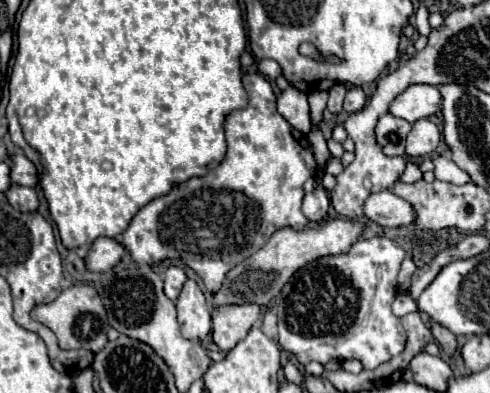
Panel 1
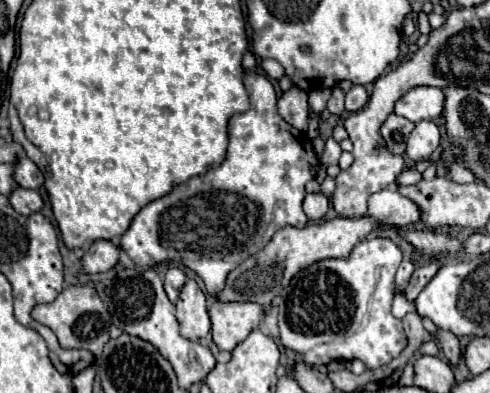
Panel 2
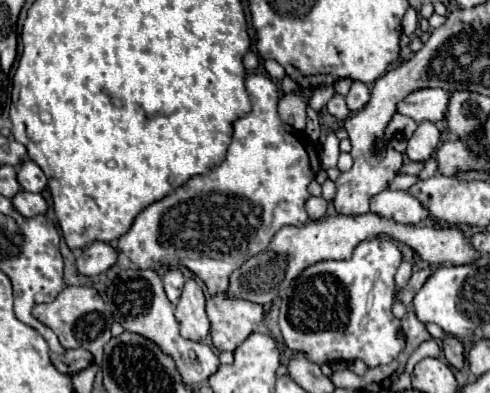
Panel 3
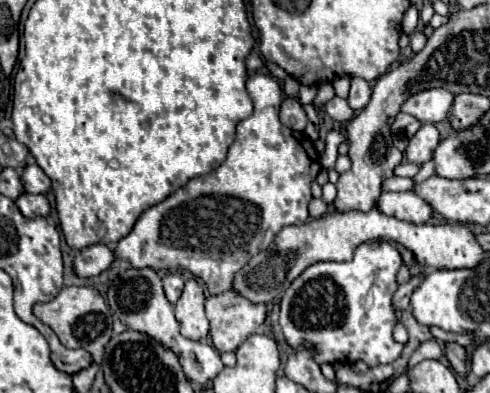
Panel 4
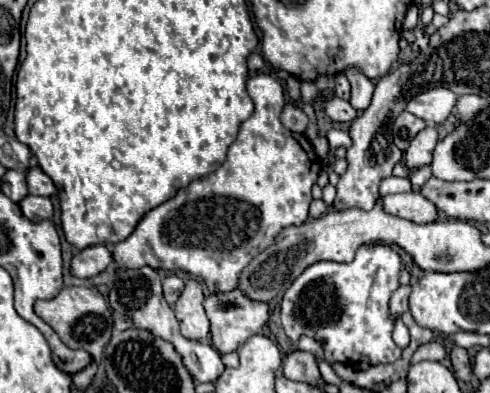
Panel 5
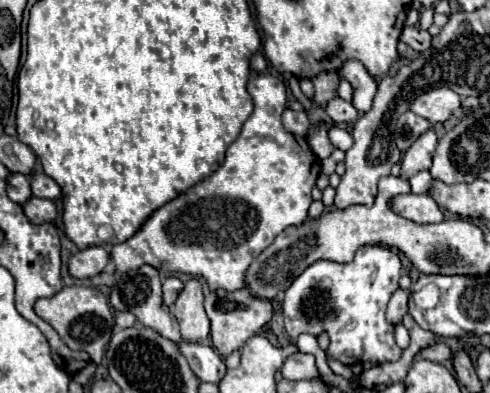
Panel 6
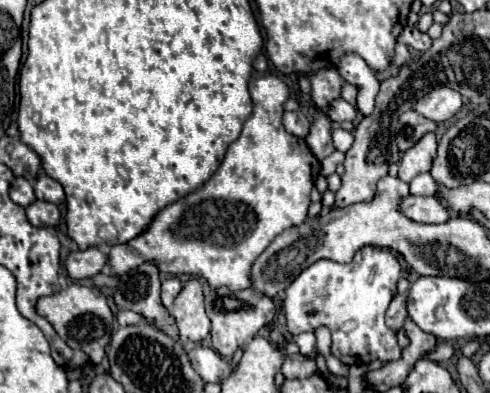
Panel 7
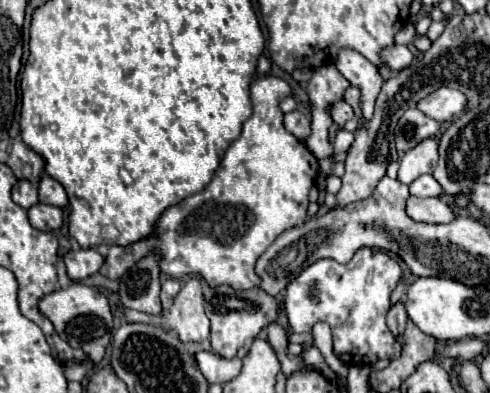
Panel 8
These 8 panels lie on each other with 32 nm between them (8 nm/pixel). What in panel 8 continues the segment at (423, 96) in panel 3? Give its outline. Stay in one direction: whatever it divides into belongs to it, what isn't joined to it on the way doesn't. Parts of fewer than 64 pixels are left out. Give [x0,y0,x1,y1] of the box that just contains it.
[416,88,466,122]

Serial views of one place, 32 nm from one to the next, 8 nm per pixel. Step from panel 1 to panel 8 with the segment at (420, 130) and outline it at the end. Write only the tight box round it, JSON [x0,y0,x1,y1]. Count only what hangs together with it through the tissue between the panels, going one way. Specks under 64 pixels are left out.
[398,136,438,184]

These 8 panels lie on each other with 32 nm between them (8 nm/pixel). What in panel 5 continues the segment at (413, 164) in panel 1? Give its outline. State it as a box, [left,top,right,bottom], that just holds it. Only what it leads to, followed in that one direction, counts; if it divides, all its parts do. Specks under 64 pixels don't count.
[380,176,412,196]

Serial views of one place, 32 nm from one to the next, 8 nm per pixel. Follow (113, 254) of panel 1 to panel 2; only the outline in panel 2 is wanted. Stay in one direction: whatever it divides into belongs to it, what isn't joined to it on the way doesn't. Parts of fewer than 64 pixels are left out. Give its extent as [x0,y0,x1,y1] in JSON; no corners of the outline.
[82,240,122,274]

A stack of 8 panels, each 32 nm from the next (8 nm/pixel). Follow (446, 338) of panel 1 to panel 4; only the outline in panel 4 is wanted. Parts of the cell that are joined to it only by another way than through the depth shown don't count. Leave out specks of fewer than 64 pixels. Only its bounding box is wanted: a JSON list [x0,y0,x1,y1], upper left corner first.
[444,342,466,374]

